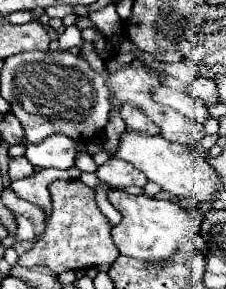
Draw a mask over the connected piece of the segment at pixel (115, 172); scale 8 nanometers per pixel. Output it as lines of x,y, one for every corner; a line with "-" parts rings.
111,158
107,164
97,168
95,174
101,182
105,182
111,188
129,188
129,186
143,188
147,184
147,176
141,170
133,168
129,162
115,160
115,158

